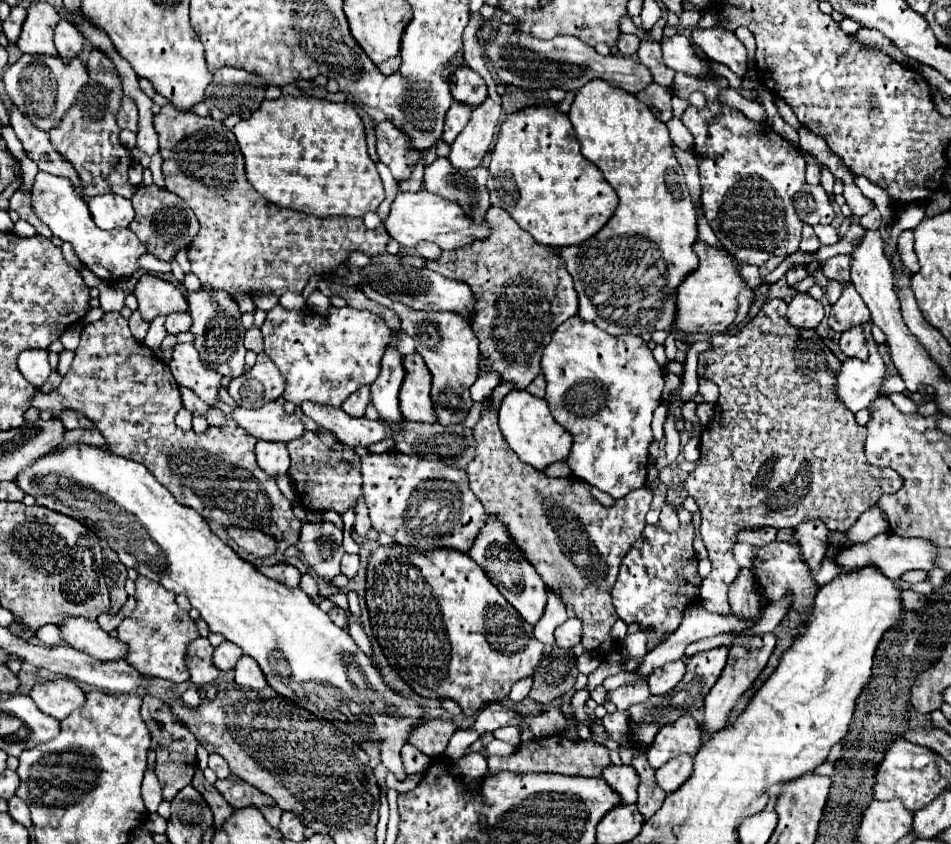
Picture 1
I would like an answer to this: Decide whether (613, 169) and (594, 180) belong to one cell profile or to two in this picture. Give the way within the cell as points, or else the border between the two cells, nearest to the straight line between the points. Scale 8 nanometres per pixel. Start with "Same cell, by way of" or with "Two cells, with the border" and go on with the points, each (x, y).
Two cells, with the border (612, 216), (619, 205), (618, 194), (606, 181), (602, 171), (582, 155), (580, 143)

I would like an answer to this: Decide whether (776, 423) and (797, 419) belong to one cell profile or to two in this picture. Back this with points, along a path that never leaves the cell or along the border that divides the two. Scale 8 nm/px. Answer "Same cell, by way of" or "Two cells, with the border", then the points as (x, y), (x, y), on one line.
Same cell, by way of (777, 421)

